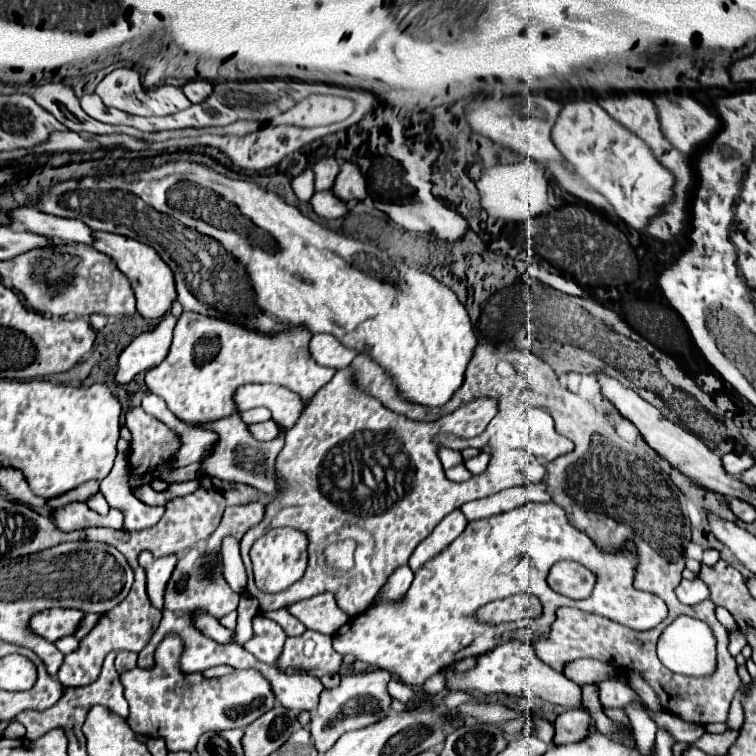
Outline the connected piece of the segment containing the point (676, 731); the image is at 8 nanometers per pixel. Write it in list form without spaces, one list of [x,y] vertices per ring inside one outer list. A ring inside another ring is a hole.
[[[667,711],[663,713],[649,713],[651,719],[659,725],[659,727],[665,727],[673,733],[673,737],[681,743],[695,743],[699,741],[703,735],[705,735],[705,729],[701,725],[695,725],[695,723],[687,723],[683,719],[679,719],[677,715],[671,715]]]

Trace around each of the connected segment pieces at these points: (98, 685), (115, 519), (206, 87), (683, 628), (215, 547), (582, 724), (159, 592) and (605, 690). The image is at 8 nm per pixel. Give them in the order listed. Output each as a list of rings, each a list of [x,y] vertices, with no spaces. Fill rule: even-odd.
[[[115,651],[109,653],[105,657],[105,663],[103,663],[99,678],[93,683],[83,687],[63,687],[63,695],[61,699],[49,707],[49,709],[43,709],[43,711],[21,711],[19,715],[15,715],[13,721],[17,723],[23,723],[27,727],[27,739],[29,741],[37,741],[39,737],[43,737],[45,733],[49,733],[51,729],[63,729],[75,737],[83,737],[81,733],[81,725],[85,721],[85,715],[87,711],[93,707],[93,705],[103,705],[107,709],[111,709],[113,713],[117,713],[119,717],[127,719],[129,715],[129,705],[127,705],[127,699],[121,691],[121,681],[119,681],[119,673],[115,671],[113,667],[113,661],[115,661]]]
[[[73,501],[61,509],[55,509],[51,513],[51,521],[55,527],[61,531],[77,531],[77,529],[87,529],[87,527],[111,527],[111,529],[121,529],[123,527],[123,515],[117,509],[111,509],[109,515],[99,515],[91,511],[85,503]]]
[[[191,81],[183,87],[183,93],[191,103],[201,103],[203,99],[207,99],[207,95],[211,95],[211,91],[213,85],[209,81]]]
[[[685,615],[677,617],[659,637],[657,655],[659,655],[661,663],[679,675],[697,677],[697,675],[711,673],[715,669],[715,639],[711,635],[711,629],[705,629],[705,627],[707,625],[695,617],[685,617]],[[699,633],[709,633],[709,635],[699,635]]]
[[[255,501],[255,503],[247,503],[247,505],[233,505],[233,507],[227,507],[225,515],[223,515],[223,521],[219,525],[219,529],[209,537],[211,541],[205,541],[203,543],[203,551],[207,553],[219,553],[219,545],[221,545],[221,539],[225,535],[233,535],[237,539],[243,537],[243,533],[257,525],[261,519],[263,519],[263,503],[261,501]]]
[[[575,707],[575,709],[563,711],[553,721],[553,727],[555,727],[557,745],[567,745],[567,743],[583,741],[595,727],[595,721],[585,707]]]
[[[167,555],[161,559],[155,559],[147,569],[147,595],[151,599],[151,605],[161,609],[163,607],[163,591],[171,577],[171,571],[177,563],[177,555]]]
[[[601,681],[597,683],[597,689],[599,689],[599,701],[603,707],[623,707],[625,703],[631,703],[637,699],[635,691],[627,683]]]

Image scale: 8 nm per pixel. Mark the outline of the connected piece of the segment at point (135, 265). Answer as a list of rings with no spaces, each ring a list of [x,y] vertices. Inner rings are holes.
[[[95,233],[95,243],[93,247],[109,257],[113,257],[113,261],[117,263],[117,267],[127,275],[127,279],[133,285],[135,297],[137,297],[137,311],[149,319],[149,321],[157,321],[159,317],[163,317],[169,309],[173,299],[177,297],[175,293],[175,281],[173,281],[173,273],[167,267],[167,263],[155,253],[155,249],[151,249],[149,245],[143,245],[135,239],[123,237],[123,235],[115,235],[115,233]]]

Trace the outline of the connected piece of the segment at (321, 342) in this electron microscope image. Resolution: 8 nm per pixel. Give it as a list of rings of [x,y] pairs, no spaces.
[[[313,335],[309,343],[309,351],[319,365],[335,367],[335,369],[349,367],[351,361],[359,355],[359,351],[351,351],[351,347],[343,347],[343,343],[339,343],[339,339],[335,339],[333,335]]]

